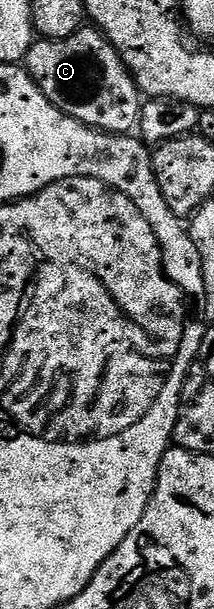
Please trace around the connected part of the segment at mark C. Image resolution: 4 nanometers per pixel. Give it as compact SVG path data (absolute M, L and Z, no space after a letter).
M82 26L71 38L62 40L34 39L23 67L63 114L101 132L129 134L138 127L142 94L115 46L98 28Z

